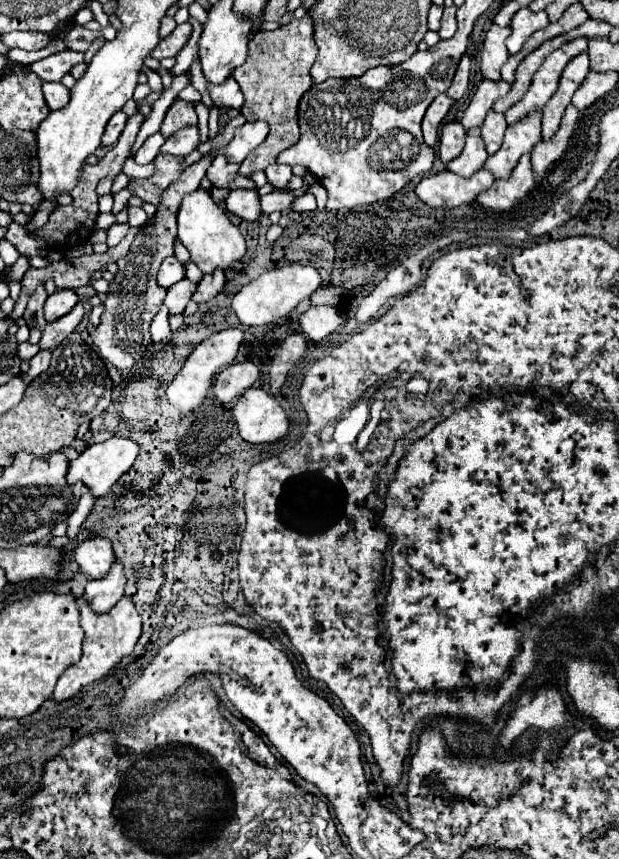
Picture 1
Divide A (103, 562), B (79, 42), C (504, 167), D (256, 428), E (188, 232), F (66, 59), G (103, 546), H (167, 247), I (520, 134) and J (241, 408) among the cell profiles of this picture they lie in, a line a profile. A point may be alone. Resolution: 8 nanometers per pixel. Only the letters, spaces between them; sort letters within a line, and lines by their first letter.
A G
B
C I
D J
E
F
H

